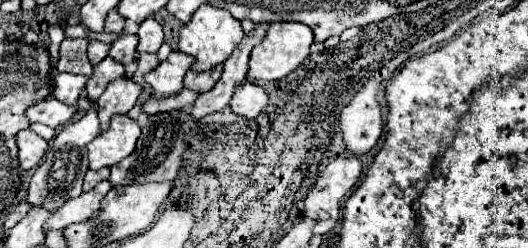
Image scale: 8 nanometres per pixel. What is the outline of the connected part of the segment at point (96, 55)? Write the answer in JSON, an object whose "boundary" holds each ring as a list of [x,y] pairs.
{"boundary":[[[90,40],[90,44],[88,44],[88,60],[90,60],[90,64],[92,64],[92,66],[100,64],[100,62],[106,58],[108,50],[110,50],[110,44],[92,42],[92,40]]]}

